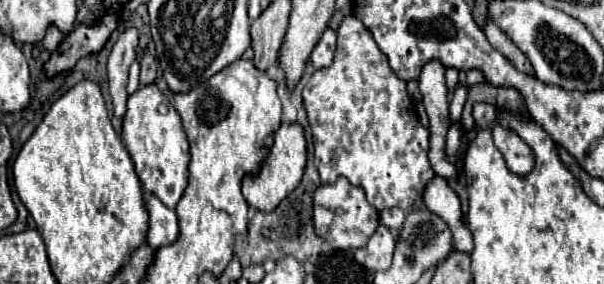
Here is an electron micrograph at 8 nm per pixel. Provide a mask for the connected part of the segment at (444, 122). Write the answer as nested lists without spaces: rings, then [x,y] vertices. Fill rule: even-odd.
[[[439,59],[427,61],[427,65],[421,69],[417,83],[419,83],[419,91],[423,95],[423,105],[431,119],[431,125],[429,125],[431,167],[437,175],[455,179],[457,177],[455,165],[445,159],[445,135],[451,125],[449,123],[449,91],[445,85],[445,65]]]

